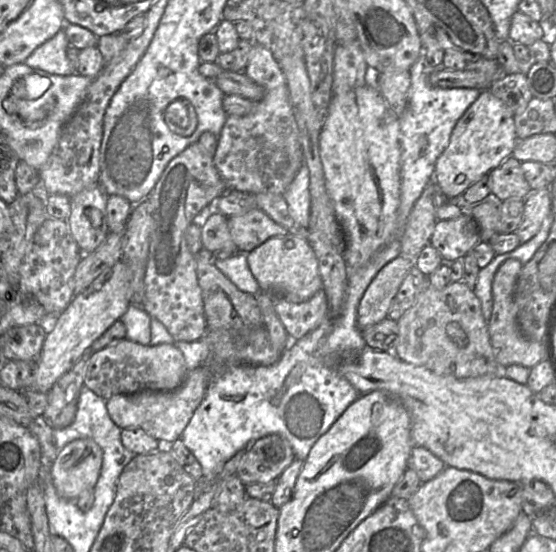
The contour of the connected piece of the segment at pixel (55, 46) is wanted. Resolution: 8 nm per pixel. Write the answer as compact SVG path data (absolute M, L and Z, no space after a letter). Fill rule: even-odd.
M61 29L52 39L38 47L24 62L33 69L59 76L70 76L73 71L66 51L69 42L64 29Z

